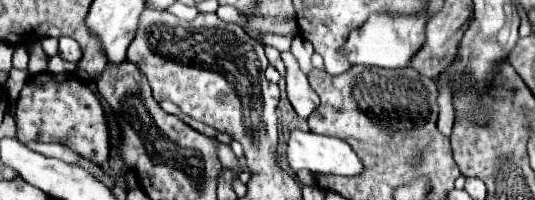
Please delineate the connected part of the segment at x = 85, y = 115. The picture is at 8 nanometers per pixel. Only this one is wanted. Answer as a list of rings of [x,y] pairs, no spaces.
[[[38,73],[24,85],[16,105],[18,139],[60,143],[86,161],[104,165],[110,159],[110,127],[100,99],[92,89],[74,73]]]

